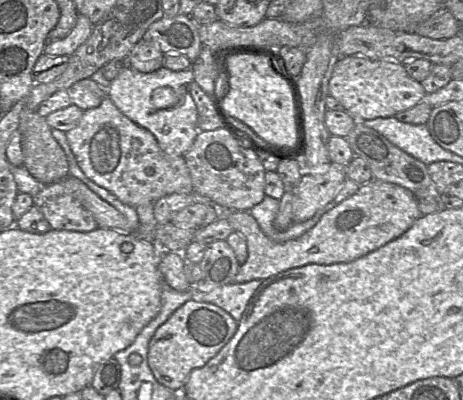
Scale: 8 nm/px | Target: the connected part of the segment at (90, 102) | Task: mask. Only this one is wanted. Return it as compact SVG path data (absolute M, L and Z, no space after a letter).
M99 68L94 73L94 80L85 78L75 82L67 89L72 104L84 111L98 107L106 97L105 89L108 88L111 81L105 78Z

